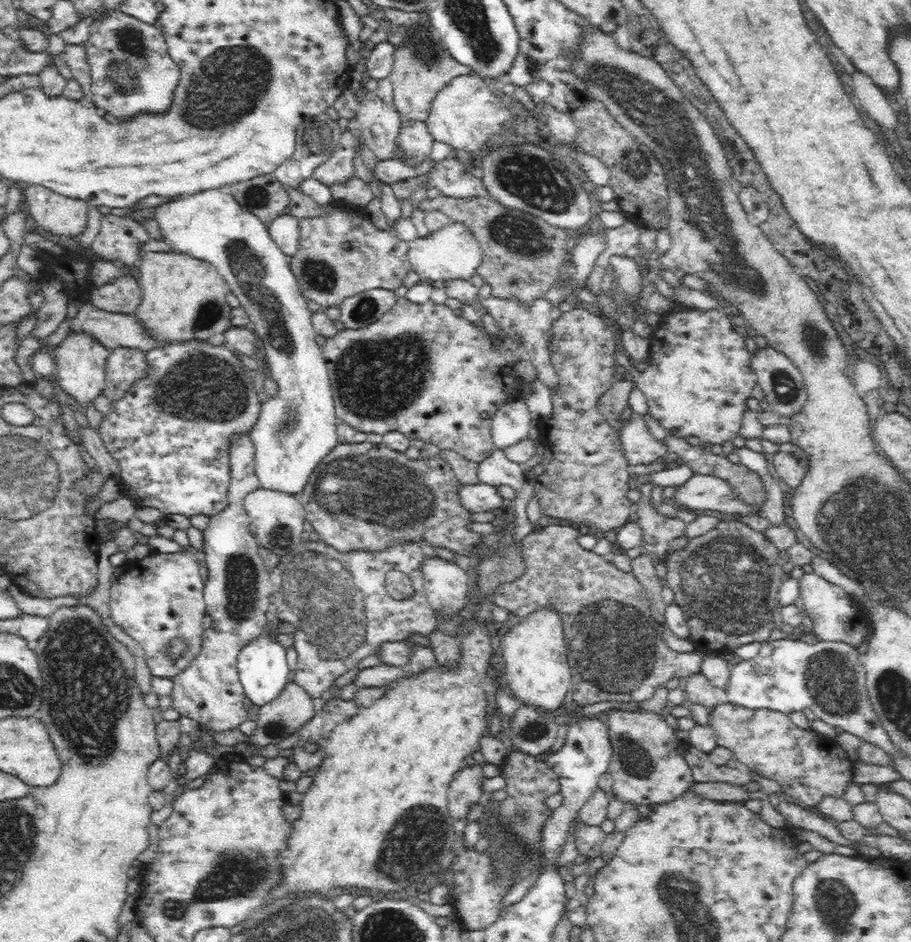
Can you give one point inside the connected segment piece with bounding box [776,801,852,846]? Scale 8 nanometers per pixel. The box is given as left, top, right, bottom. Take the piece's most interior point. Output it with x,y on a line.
798,817

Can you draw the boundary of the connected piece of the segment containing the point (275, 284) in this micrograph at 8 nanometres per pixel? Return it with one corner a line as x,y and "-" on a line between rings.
228,190
168,200
154,209
153,219
160,226
162,240
175,252
212,263
250,316
251,327
263,342
263,365
267,377
278,383
278,398
264,404
260,424
255,424
248,434
255,450
255,473
260,487
292,494
302,492
314,469
339,444
336,432
338,418
327,364
320,344
316,343
317,334
311,322
313,313
308,310
309,300
290,268
289,257
271,240
268,226
242,208

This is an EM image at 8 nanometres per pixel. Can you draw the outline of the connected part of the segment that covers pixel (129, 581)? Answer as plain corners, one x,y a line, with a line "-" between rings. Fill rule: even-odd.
191,545
184,546
182,552
168,554
152,552
141,560
134,561
128,570
122,573
110,592
110,616
128,636
131,636
144,651
146,666
153,677
174,678
188,670
200,656
204,644
204,616
206,599
204,584
200,574
200,552

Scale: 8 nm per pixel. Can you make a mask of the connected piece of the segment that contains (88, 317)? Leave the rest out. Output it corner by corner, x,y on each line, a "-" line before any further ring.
89,299
83,300
82,308
76,318
68,322
69,331
84,329
100,339
109,349
132,347
144,352
161,346
143,333
135,314
110,313
97,308

